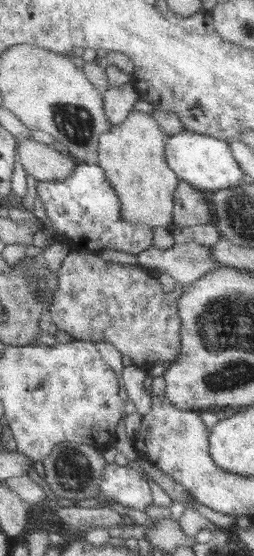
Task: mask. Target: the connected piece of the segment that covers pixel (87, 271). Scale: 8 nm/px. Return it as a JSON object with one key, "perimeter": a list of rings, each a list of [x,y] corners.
{"perimeter":[[[71,248],[66,256],[62,256],[61,268],[57,271],[60,289],[56,291],[52,305],[47,308],[51,321],[75,340],[98,343],[111,343],[122,356],[128,356],[133,364],[148,372],[158,365],[164,369],[179,358],[179,329],[182,326],[179,318],[180,295],[183,295],[183,284],[175,282],[168,293],[162,291],[160,281],[146,266],[140,264],[122,264],[106,261],[100,253],[85,248]]]}

